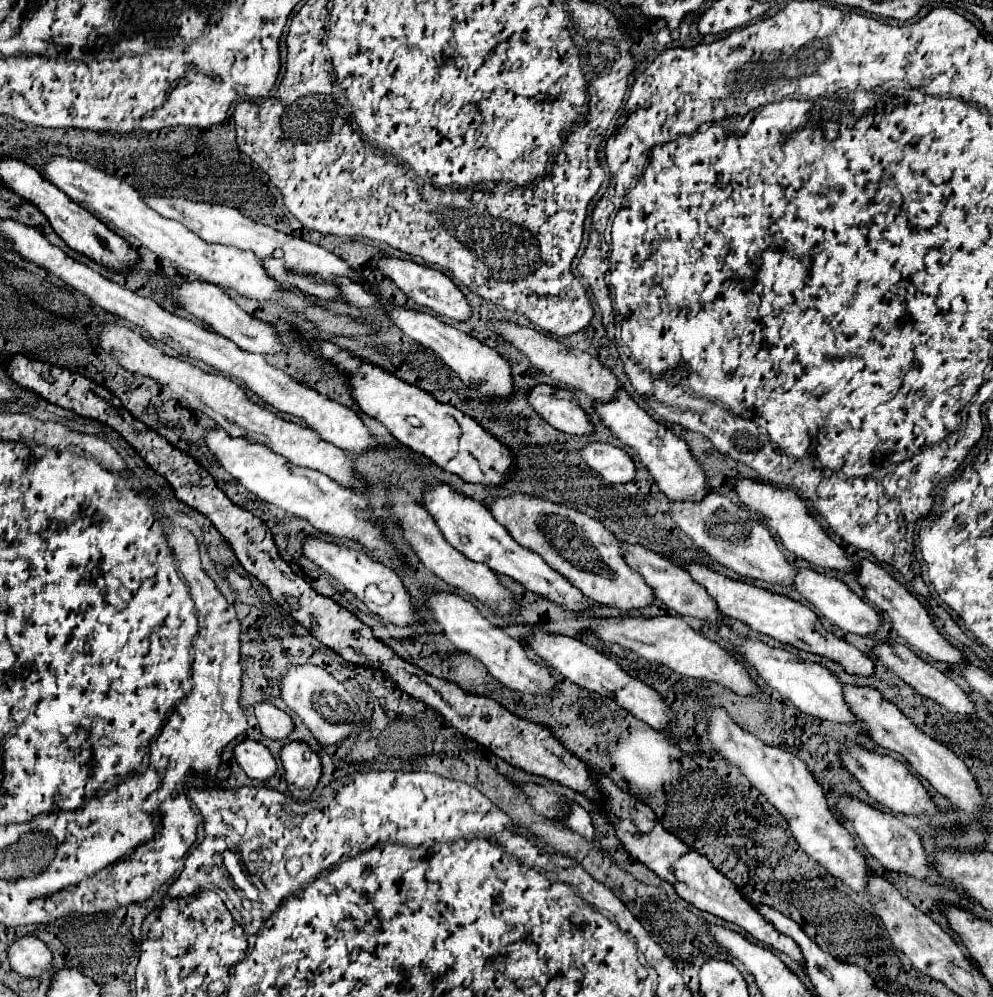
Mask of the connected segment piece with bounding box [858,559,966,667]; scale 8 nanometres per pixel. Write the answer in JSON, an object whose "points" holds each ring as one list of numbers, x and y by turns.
{"points":[[862,559,858,567,860,567,860,569,858,569,858,583,864,587,866,597,870,599,870,603,874,603,880,611,884,611,884,613,890,617,892,629,894,629,900,637,904,637,906,643,910,643,912,647,920,649,922,653,926,653,926,655,930,655,932,659,942,661,942,663,946,663,946,665,950,665,950,667,960,665,960,663,966,661,964,653,940,635,940,631,936,629,936,625,934,625,930,613,924,609,924,605,922,605,902,583,898,583,886,569,882,569,880,565,876,565,876,563,868,561,868,559]]}

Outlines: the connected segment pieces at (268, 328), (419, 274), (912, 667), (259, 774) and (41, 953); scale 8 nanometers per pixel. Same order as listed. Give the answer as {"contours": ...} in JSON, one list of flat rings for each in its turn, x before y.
{"contours":[[[184,281,182,287,176,289,176,297,178,297,178,307,184,313,190,313,190,315,210,323,216,333,234,341,240,349,250,351,250,353,260,353,260,355,276,355,276,353,284,351,284,341,278,339,276,329,270,323,260,321,260,319,248,315,246,311,242,311,220,287,208,285,202,281]],[[384,257,378,261,378,267,380,271,390,277,406,295,412,295,414,293,414,301,418,305,424,305,432,311,436,311,438,315,442,317,448,317,448,319,454,319,454,321,468,321,474,313,472,313,472,307,468,305,464,293,454,285,454,281,450,277,446,277,442,271,438,269,432,269,432,267,424,267,424,265,418,265,414,261,404,261,404,259,390,259,390,257]],[[896,641,880,643,880,645,876,647,876,657,878,657,890,671,894,671,898,677,902,677,910,687,914,687,920,695,934,699,938,705,944,703,944,709,948,709,948,711,952,711,952,713,960,713,960,715,964,715,964,717,976,715,976,709,974,709,974,703,970,701,970,697,968,697,952,679,948,679,942,671,938,671,936,667,932,667,930,663,926,663,926,661,922,661,918,655,914,655,906,645,900,645,900,643,896,643]],[[250,739,240,741,234,747,234,757,236,757,238,765,242,767,242,771,252,779,266,781,266,779,274,777,274,773,276,773,276,761,274,761,272,753,258,741,250,741]],[[24,935,18,937,10,947,8,947,8,961,14,971,26,977,36,977,42,971,50,969,52,963,52,953,50,949,34,935]]]}

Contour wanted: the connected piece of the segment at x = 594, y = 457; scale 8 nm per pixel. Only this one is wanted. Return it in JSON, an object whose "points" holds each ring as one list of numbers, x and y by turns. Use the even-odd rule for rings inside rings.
{"points":[[588,443,580,453,588,467,598,471,608,483,630,483,636,479,632,457,614,445]]}

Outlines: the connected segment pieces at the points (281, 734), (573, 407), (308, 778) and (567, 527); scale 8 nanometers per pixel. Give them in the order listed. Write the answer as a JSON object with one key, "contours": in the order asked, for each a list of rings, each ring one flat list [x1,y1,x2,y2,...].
{"contours":[[[256,703,254,715,262,729,262,735,268,739,286,739,294,729,292,719,278,707,270,703]],[[536,385,530,391,528,401,546,423,550,423,562,433,570,433,578,437,594,433,594,425,590,417,582,411,574,393,568,389]],[[288,741,282,747,280,761,290,793,298,799,308,799,322,775,318,755,304,741]],[[522,493,496,499,490,505,490,511,494,519,508,529,516,543,538,553,552,569,560,571,574,587,596,603,630,611,650,607,656,601,656,595,644,577,626,565,622,543,600,521,576,509]]]}

